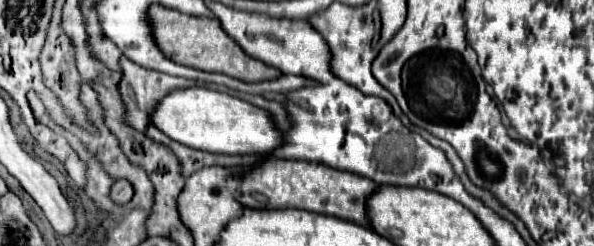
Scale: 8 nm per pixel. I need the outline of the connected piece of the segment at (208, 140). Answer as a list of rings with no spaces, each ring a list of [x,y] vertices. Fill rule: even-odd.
[[[206,87],[170,91],[158,101],[154,111],[150,113],[150,123],[158,127],[164,135],[186,147],[226,155],[270,155],[270,151],[278,147],[282,135],[274,129],[272,119],[264,109]]]

